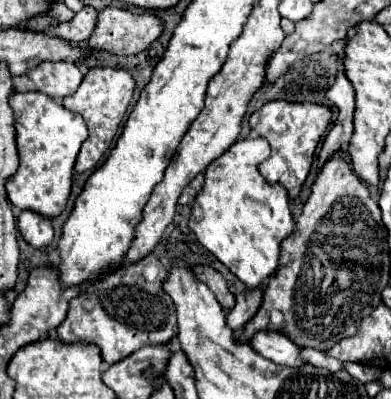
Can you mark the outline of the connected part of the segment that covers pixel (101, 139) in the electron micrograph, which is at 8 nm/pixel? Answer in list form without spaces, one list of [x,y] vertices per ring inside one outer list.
[[[88,69],[88,73],[84,75],[84,81],[80,85],[80,89],[66,97],[64,99],[64,107],[68,111],[74,111],[74,113],[80,113],[86,121],[86,127],[90,131],[88,139],[82,143],[82,149],[80,149],[80,155],[76,159],[76,171],[78,173],[84,173],[84,171],[90,171],[94,169],[104,153],[110,149],[116,133],[118,133],[118,127],[126,115],[126,109],[128,109],[128,103],[132,99],[132,93],[134,93],[134,79],[130,77],[128,71],[124,69]]]

